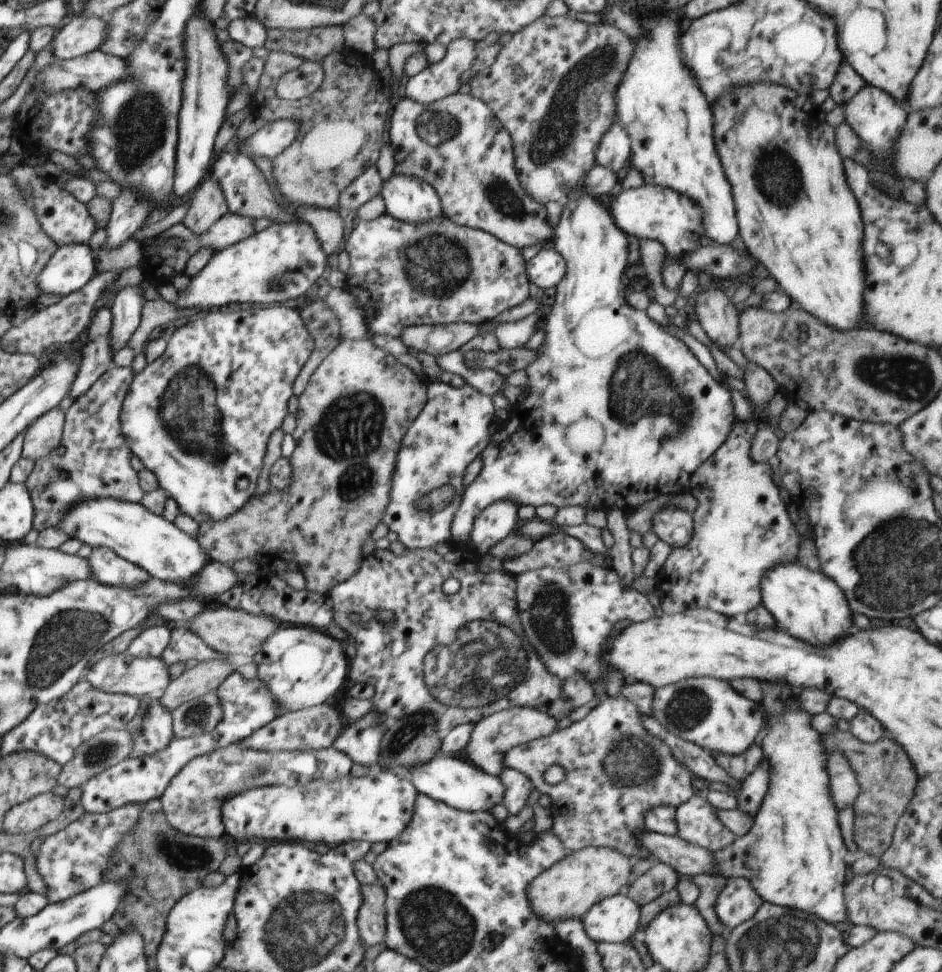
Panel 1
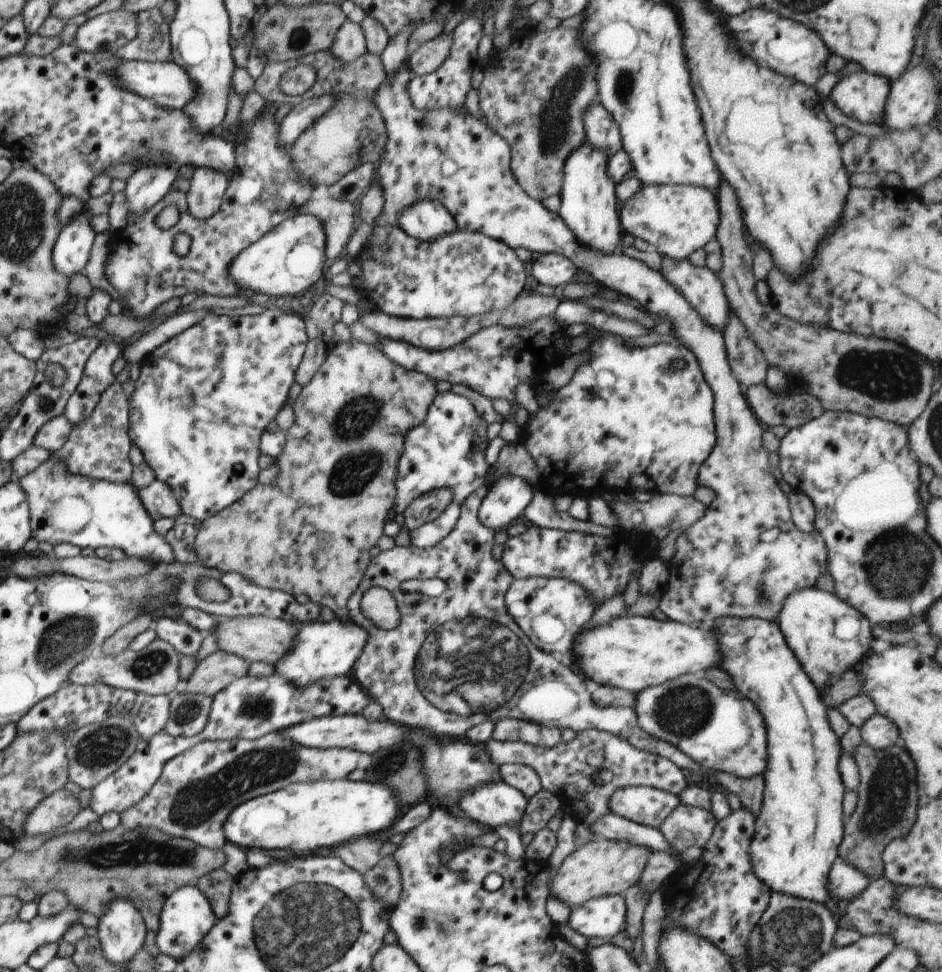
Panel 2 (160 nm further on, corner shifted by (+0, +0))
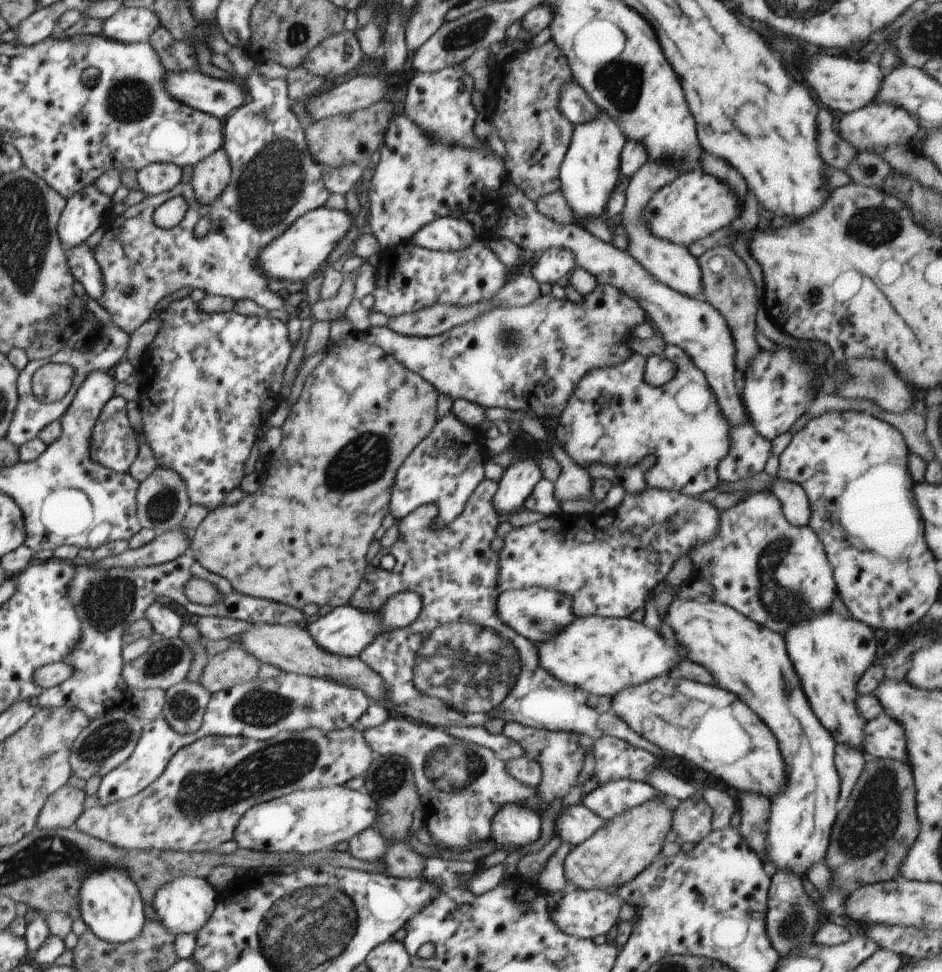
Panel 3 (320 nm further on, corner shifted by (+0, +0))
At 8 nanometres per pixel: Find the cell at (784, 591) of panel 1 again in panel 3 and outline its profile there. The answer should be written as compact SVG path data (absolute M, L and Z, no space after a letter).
M830 610L820 613L812 622L794 626L786 636L786 648L814 716L822 720L822 726L838 744L860 748L866 720L858 718L856 684L866 668L874 665L876 658L876 640L872 628Z

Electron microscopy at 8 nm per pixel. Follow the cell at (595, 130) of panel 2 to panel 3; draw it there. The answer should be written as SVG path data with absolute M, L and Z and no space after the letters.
M574 80L566 81L563 84L557 105L573 125L592 120L600 112L585 89Z

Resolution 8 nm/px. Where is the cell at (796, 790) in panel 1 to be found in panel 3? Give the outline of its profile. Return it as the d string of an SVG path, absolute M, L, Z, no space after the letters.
M676 596L662 622L674 628L674 636L684 646L686 656L704 666L716 686L744 700L776 736L782 758L786 760L788 788L772 800L770 830L767 830L770 866L767 867L770 872L780 868L802 876L826 854L836 818L840 778L834 768L836 744L810 710L788 660L784 640L735 608L712 599L682 600Z

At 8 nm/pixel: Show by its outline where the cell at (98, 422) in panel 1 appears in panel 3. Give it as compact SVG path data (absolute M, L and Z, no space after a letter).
M113 396L101 410L91 437L91 457L108 467L112 472L128 472L139 451L135 430L129 423L130 404L121 397Z

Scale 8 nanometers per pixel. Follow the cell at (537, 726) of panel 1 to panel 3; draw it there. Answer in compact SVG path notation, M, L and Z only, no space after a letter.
M512 721L506 722L502 733L515 740L525 750L525 756L541 766L541 781L537 786L541 800L538 812L546 810L556 798L563 798L578 783L585 758L585 750L578 743L578 733L535 729Z

